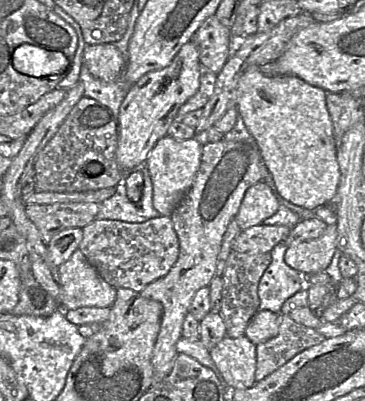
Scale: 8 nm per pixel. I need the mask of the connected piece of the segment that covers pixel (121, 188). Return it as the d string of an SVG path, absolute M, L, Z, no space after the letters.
M143 166L142 195L136 206L128 199L124 181L115 187L115 194L100 204L96 215L99 220L119 220L128 223L143 223L162 215L153 207L153 186L148 170Z

